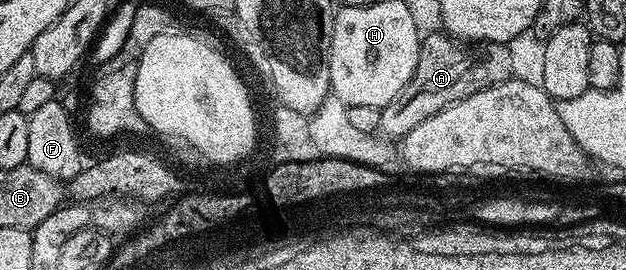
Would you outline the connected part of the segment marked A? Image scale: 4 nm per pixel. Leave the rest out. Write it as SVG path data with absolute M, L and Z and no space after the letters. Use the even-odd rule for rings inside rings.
M446 32L438 33L422 35L417 68L409 84L405 84L405 88L401 88L401 92L380 109L378 133L384 139L401 140L413 132L421 120L437 116L437 112L473 96L473 92L508 82L516 73L510 45L501 42L473 42L467 45Z

